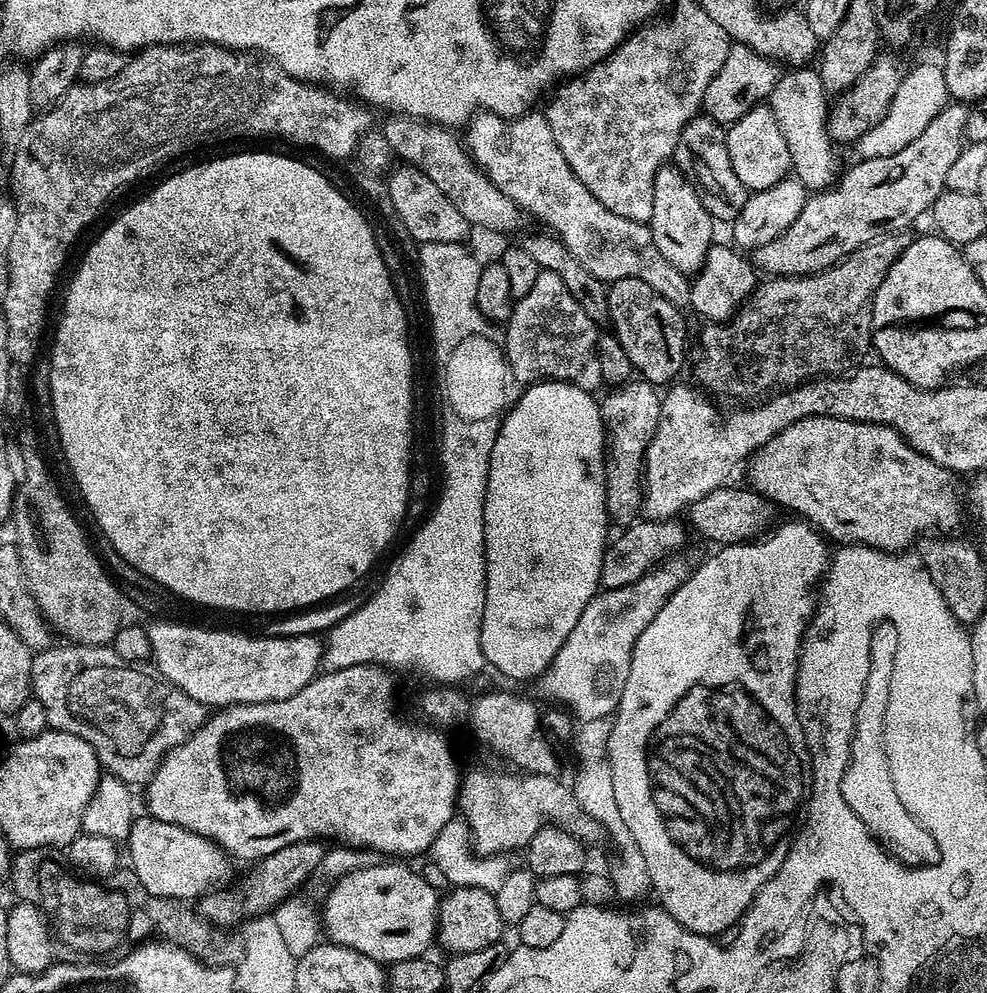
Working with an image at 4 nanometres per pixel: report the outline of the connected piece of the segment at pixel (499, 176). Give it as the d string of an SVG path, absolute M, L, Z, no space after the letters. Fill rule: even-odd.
M487 110L468 121L468 133L462 136L467 151L477 165L480 165L489 179L493 181L505 195L513 200L518 208L533 212L540 220L549 224L551 231L560 237L560 240L590 270L598 279L611 282L621 280L627 276L642 278L648 286L654 286L665 298L670 296L684 296L684 284L689 277L678 270L669 260L664 258L657 248L652 245L652 230L645 221L622 218L622 214L614 214L614 210L606 210L586 186L582 186L580 179L570 170L566 158L562 158L562 150L558 150L558 142L554 142L554 130L550 130L547 115L529 110L522 116L509 119L495 115Z

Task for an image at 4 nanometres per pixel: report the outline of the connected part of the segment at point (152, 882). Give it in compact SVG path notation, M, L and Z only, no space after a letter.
M151 814L143 815L137 815L126 828L128 860L132 863L133 874L150 895L192 902L195 896L195 900L203 897L216 886L212 884L227 874L229 857L220 845L177 824L162 822Z

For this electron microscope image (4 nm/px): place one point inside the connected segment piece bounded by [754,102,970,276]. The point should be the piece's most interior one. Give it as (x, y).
(881, 194)

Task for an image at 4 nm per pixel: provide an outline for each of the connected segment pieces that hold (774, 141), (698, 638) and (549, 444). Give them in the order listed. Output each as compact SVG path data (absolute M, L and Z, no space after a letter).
M767 103L759 104L754 110L742 114L742 118L727 125L726 131L726 150L730 150L730 166L734 166L734 174L738 174L742 186L749 193L770 190L770 186L782 182L792 172L790 146L786 146L782 126L778 124L778 118Z
M800 518L790 519L792 520L778 525L776 529L773 527L771 529L771 532L773 531L772 536L766 537L765 540L753 538L742 544L730 544L721 547L717 551L720 553L717 556L710 557L701 568L697 567L692 575L688 577L688 581L668 599L666 606L662 606L662 610L658 610L654 622L650 622L650 626L646 626L646 630L642 630L642 634L634 646L630 670L626 678L626 686L622 690L622 698L612 720L612 733L608 743L608 761L610 762L610 774L614 778L614 802L618 802L618 814L622 814L622 822L626 826L626 830L634 838L638 850L642 850L642 858L646 858L646 870L652 879L652 892L655 895L660 895L661 901L659 900L659 903L664 911L672 915L681 924L685 932L697 932L699 936L716 938L719 937L719 932L726 931L732 923L733 927L747 912L753 898L760 895L760 887L770 878L774 878L774 874L782 866L782 862L786 858L788 849L794 840L792 815L799 808L801 811L802 805L806 800L806 793L809 791L812 782L812 759L808 756L808 747L804 741L804 731L796 713L796 665L800 662L800 645L804 642L804 630L807 628L808 621L814 611L814 593L817 591L818 585L821 583L830 563L830 548L828 552L827 546L829 547L829 545L826 543L825 537L813 525Z
M542 380L539 384L529 384L520 393L516 405L508 411L502 426L498 430L498 438L494 442L494 450L490 454L490 470L486 486L486 502L484 503L484 609L482 610L482 626L480 641L484 651L484 659L492 664L504 676L512 680L532 680L544 675L548 664L558 654L562 642L570 638L570 630L578 626L578 618L582 618L582 610L596 597L601 587L600 571L604 561L604 553L610 543L608 526L610 519L607 512L606 478L604 477L605 459L605 423L601 416L601 405L594 399L593 393L573 384L563 384L557 380Z

